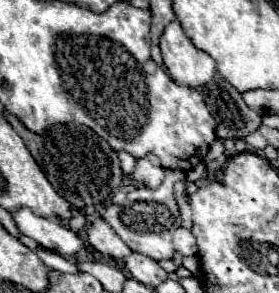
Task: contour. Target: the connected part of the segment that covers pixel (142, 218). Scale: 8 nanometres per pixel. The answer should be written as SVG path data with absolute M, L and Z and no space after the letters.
M166 171L166 179L158 189L138 187L126 195L126 199L120 205L110 205L104 209L104 219L112 225L112 229L118 233L118 237L136 253L148 255L156 261L160 259L172 259L174 245L172 245L172 233L180 227L180 211L176 207L174 197L174 183L182 179L182 171Z

